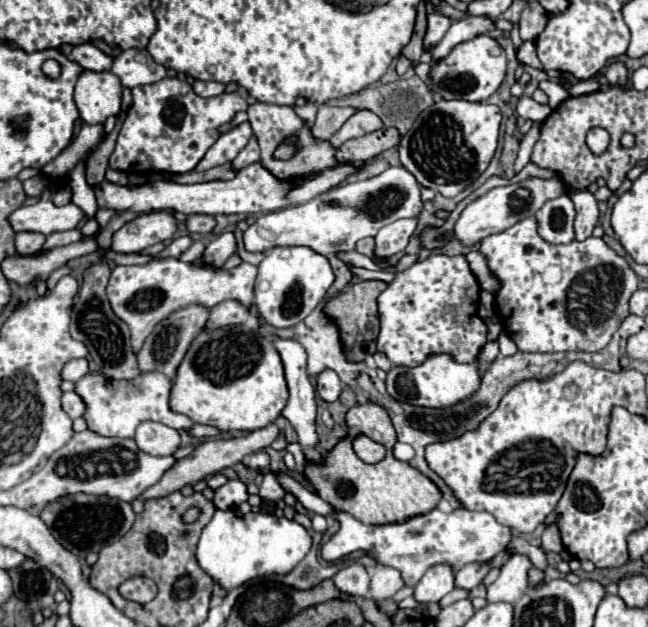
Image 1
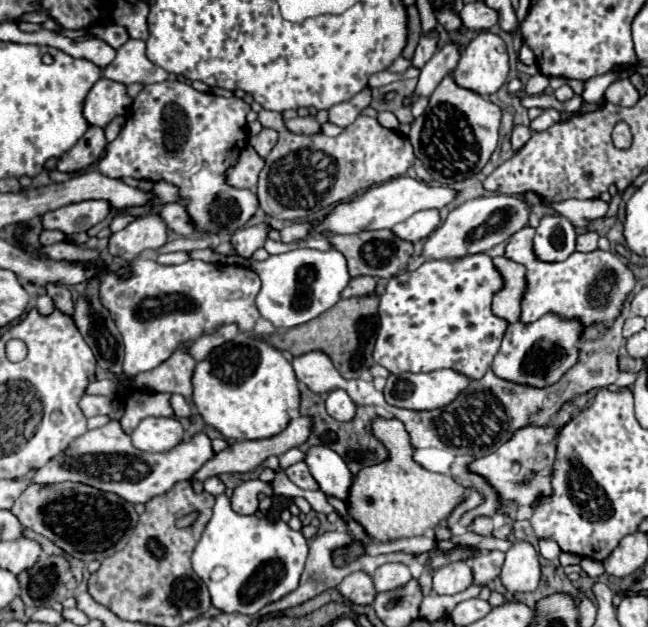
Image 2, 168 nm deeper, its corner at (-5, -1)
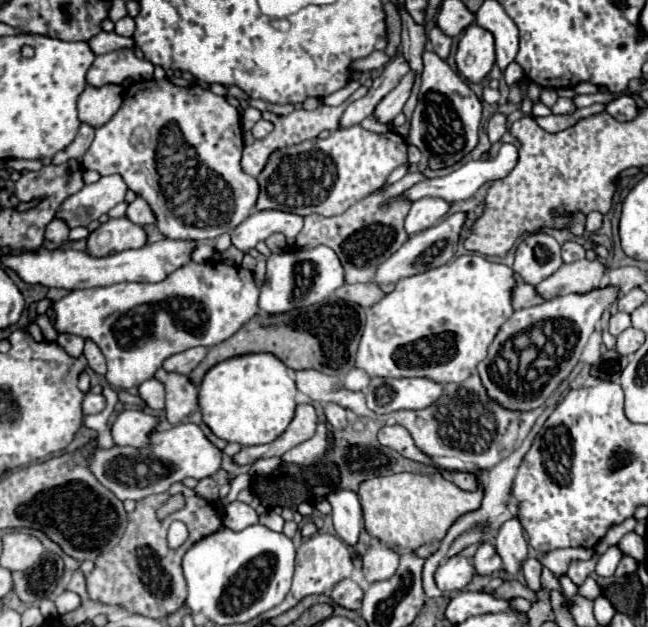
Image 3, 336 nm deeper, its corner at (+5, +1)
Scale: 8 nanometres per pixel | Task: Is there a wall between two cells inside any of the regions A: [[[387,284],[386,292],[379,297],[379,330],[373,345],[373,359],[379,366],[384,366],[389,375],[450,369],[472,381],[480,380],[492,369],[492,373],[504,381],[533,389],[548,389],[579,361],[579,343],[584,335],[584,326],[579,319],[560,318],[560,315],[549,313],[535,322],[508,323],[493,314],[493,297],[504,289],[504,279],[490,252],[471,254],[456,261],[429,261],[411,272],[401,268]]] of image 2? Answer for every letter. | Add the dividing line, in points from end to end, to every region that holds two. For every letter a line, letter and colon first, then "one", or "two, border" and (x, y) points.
A: two, border (509, 323), (502, 336), (499, 348), (494, 355), (491, 368)

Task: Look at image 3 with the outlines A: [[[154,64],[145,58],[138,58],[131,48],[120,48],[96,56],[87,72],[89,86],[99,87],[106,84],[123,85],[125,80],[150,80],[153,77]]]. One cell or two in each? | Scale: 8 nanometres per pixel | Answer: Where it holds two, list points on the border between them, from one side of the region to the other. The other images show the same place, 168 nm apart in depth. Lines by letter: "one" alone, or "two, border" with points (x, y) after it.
A: one

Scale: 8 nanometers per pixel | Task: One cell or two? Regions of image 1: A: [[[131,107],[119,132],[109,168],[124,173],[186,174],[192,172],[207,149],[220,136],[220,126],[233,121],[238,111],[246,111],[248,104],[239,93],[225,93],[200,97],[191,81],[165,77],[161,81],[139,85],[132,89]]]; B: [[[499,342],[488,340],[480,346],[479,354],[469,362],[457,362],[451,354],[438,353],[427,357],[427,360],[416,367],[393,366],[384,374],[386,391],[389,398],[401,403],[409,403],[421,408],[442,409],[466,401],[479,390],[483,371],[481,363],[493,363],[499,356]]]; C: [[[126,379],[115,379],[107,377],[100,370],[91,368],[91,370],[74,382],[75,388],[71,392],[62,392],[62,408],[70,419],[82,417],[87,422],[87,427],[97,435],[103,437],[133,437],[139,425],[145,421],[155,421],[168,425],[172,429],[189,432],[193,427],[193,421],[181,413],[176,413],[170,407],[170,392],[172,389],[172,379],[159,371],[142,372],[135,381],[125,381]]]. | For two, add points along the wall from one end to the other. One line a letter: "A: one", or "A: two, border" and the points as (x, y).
A: one
B: one
C: two, border (74, 389), (74, 392), (84, 405), (82, 416)

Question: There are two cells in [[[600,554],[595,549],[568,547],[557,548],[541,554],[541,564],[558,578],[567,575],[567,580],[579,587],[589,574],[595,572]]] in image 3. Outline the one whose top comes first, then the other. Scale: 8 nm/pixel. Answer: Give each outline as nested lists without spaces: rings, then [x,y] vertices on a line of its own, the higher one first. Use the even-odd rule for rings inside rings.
[[[581,547],[557,548],[541,554],[540,561],[555,576],[563,578],[564,574],[567,575],[571,562],[588,560],[594,551],[595,549]]]
[[[594,551],[593,556],[588,560],[571,562],[570,567],[567,568],[567,580],[577,587],[582,586],[589,574],[595,572],[596,563],[599,559],[600,554]]]

